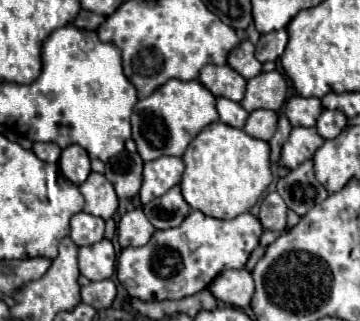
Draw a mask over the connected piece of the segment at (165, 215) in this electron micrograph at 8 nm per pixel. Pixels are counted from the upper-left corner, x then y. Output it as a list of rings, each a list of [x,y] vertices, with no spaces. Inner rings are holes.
[[[173,186],[167,194],[153,198],[149,204],[143,204],[143,212],[155,228],[165,230],[179,226],[185,216],[189,216],[191,206],[181,196],[181,188]]]

